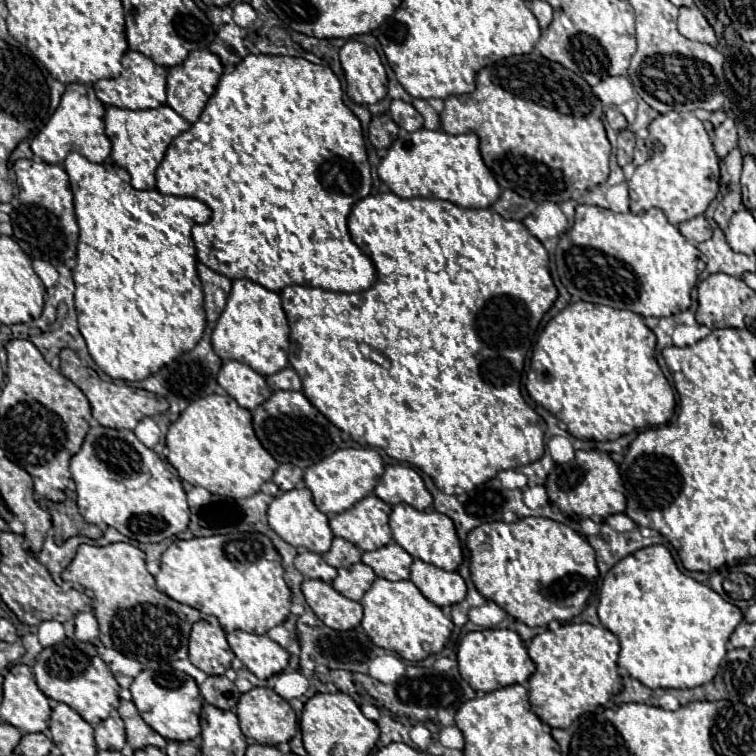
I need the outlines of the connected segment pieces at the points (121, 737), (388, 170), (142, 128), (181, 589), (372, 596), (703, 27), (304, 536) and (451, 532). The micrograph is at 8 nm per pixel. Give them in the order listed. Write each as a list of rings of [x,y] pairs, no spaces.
[[[110,715],[108,719],[100,721],[94,727],[94,737],[96,737],[96,747],[100,749],[110,749],[110,751],[120,751],[126,745],[126,735],[124,735],[124,723],[118,715]]]
[[[420,129],[414,133],[400,131],[378,167],[378,177],[398,197],[428,197],[450,201],[462,209],[486,209],[494,205],[502,189],[484,165],[474,133],[448,135],[444,131]]]
[[[160,105],[158,109],[140,109],[140,111],[106,107],[104,123],[106,123],[106,137],[112,143],[110,157],[118,167],[130,173],[134,189],[156,189],[156,177],[154,177],[156,167],[164,159],[170,141],[190,127],[190,123],[168,105]]]
[[[234,533],[234,535],[212,535],[194,539],[176,539],[162,553],[160,573],[156,575],[156,585],[162,593],[178,603],[190,605],[206,615],[214,615],[226,633],[242,629],[246,633],[266,633],[268,629],[280,625],[290,615],[290,589],[284,581],[284,569],[280,565],[280,555],[272,541],[262,533]]]
[[[376,579],[360,599],[360,605],[364,607],[360,625],[372,643],[386,651],[394,651],[412,663],[440,653],[454,629],[454,623],[442,613],[442,609],[430,603],[412,581]]]
[[[682,7],[680,9],[680,17],[678,17],[678,31],[686,37],[686,39],[694,39],[700,43],[708,43],[712,47],[716,47],[716,35],[710,27],[710,23],[706,21],[706,17],[702,15],[702,11],[698,7]]]
[[[290,489],[282,495],[274,497],[274,501],[268,505],[268,525],[292,547],[306,547],[312,553],[326,553],[332,545],[332,529],[328,525],[328,517],[316,509],[312,503],[312,493],[308,489]]]
[[[398,503],[392,507],[388,525],[390,525],[394,541],[404,551],[408,551],[414,559],[436,565],[444,571],[456,571],[458,565],[462,563],[462,547],[460,547],[460,541],[456,537],[456,529],[454,529],[454,523],[450,521],[450,517],[446,517],[438,511],[432,511],[432,509],[418,511],[414,507],[410,507],[408,503]]]

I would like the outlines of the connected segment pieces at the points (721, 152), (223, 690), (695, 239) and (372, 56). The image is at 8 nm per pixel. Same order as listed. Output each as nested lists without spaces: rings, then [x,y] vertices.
[[[726,119],[724,123],[720,123],[718,127],[714,127],[714,135],[712,135],[712,145],[714,151],[718,155],[718,159],[722,161],[732,149],[738,147],[738,135],[736,135],[736,125],[732,119]]]
[[[220,675],[220,677],[208,677],[202,685],[200,685],[200,695],[204,697],[206,703],[218,707],[218,709],[234,709],[238,699],[240,699],[240,691],[236,689],[236,685]]]
[[[698,215],[698,217],[690,219],[690,221],[680,223],[678,229],[680,229],[680,233],[682,233],[688,241],[692,241],[692,243],[700,243],[700,241],[706,241],[706,239],[712,237],[712,227],[710,227],[710,223],[704,219],[704,215]]]
[[[346,41],[340,49],[340,63],[346,75],[346,93],[354,103],[372,105],[386,97],[386,71],[376,49]]]

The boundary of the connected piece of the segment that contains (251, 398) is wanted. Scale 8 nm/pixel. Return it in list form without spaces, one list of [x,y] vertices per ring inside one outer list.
[[[226,361],[218,371],[218,383],[248,411],[262,405],[272,393],[266,379],[240,361]]]

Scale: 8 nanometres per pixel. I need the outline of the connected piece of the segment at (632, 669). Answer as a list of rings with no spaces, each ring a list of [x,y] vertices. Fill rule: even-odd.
[[[650,545],[618,561],[604,577],[598,617],[602,625],[620,639],[618,665],[650,689],[690,689],[714,679],[720,661],[726,655],[726,643],[744,619],[740,609],[724,601],[708,585],[702,585],[676,567],[664,545]]]

